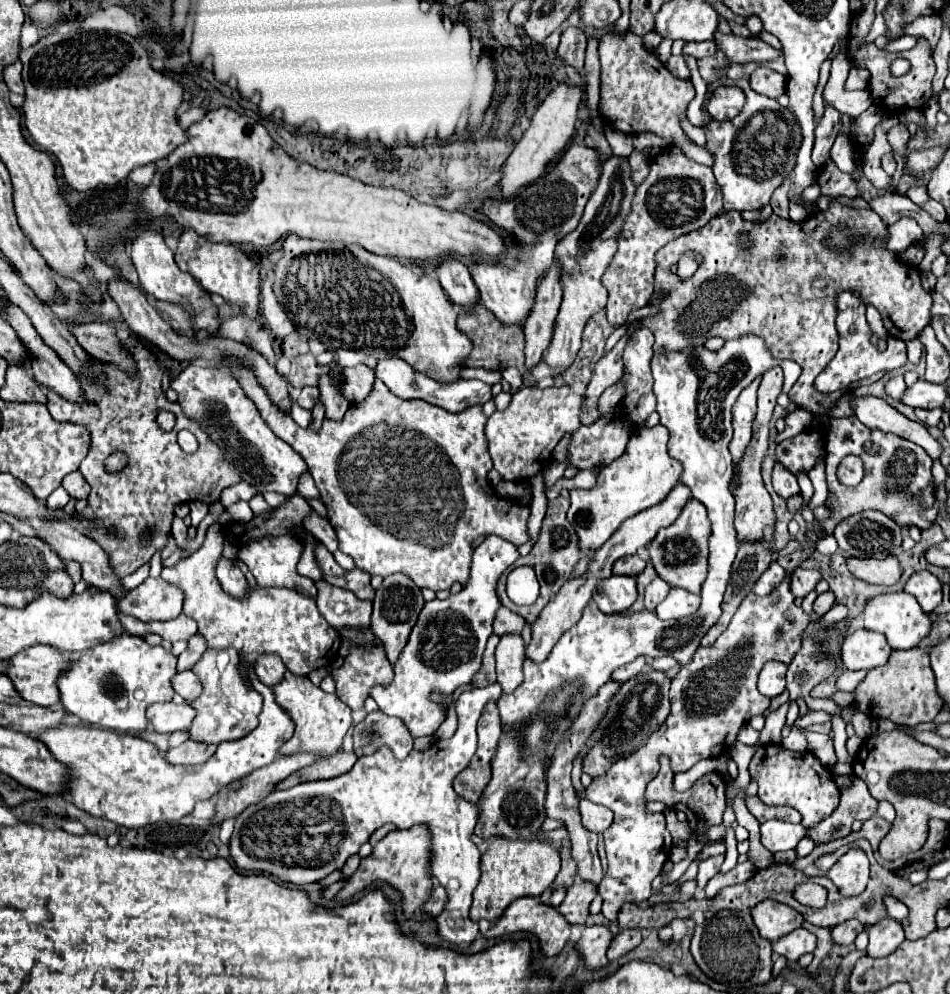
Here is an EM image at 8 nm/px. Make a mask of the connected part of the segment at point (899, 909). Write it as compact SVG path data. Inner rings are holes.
M885 897L885 905L887 905L887 915L897 919L897 921L901 921L901 919L905 919L909 915L907 905L897 901L895 897Z

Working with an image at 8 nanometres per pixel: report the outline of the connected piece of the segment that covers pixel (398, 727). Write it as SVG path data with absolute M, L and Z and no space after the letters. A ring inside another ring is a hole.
M371 711L353 729L355 755L373 755L381 747L389 747L397 759L405 759L413 749L413 737L399 717L389 717L381 711Z

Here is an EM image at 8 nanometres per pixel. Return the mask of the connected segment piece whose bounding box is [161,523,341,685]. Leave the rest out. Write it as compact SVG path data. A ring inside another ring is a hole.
M215 523L207 529L201 549L179 561L175 567L163 567L161 577L183 591L183 613L197 621L199 635L205 639L207 649L233 647L241 651L239 671L247 685L251 685L249 669L255 667L257 657L263 653L279 655L293 675L309 675L319 667L329 667L337 659L341 635L321 617L315 599L303 597L285 587L255 587L243 601L233 599L221 589L215 577L215 567L221 557L223 533L221 525Z

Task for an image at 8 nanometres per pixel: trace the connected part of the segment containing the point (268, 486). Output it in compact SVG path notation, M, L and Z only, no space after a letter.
M187 365L177 377L171 379L171 389L177 391L183 413L193 417L193 421L201 421L209 439L221 447L225 459L237 465L241 479L253 485L259 493L275 491L283 495L295 495L299 477L307 471L305 461L301 455L293 451L293 447L281 437L277 437L269 425L259 415L253 401L245 395L239 381L221 367L201 367L201 365Z

